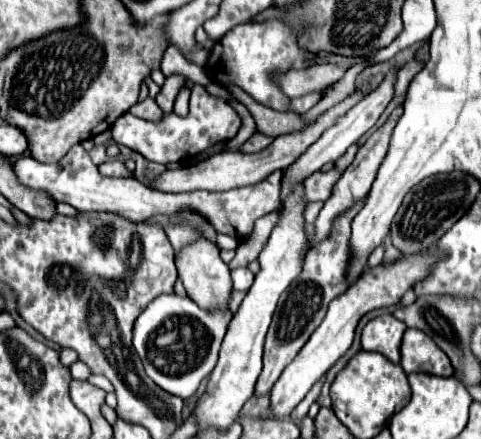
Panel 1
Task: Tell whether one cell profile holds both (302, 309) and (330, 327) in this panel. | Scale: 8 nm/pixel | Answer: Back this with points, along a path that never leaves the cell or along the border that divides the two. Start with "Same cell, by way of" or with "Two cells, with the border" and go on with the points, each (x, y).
Two cells, with the border (288, 365), (298, 356), (300, 349), (304, 347), (312, 333), (318, 328), (318, 325), (322, 323), (330, 303), (336, 297), (342, 295), (349, 286)

